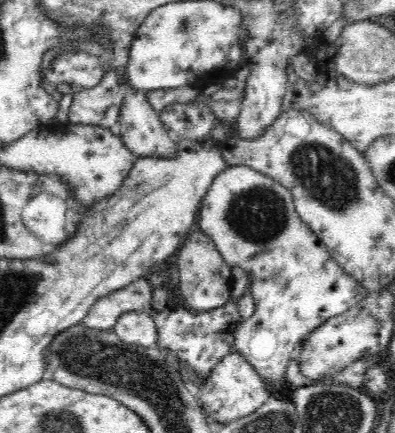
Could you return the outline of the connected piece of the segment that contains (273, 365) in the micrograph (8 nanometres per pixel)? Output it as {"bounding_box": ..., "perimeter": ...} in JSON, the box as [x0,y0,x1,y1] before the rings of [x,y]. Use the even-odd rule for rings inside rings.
{"bounding_box":[198,165,369,385],"perimeter":[[[229,165],[222,170],[203,197],[198,219],[199,230],[215,243],[223,260],[231,267],[242,268],[250,278],[249,292],[255,300],[255,314],[244,319],[235,330],[231,350],[243,355],[264,381],[288,385],[286,372],[289,360],[296,355],[304,338],[327,320],[355,307],[369,292],[331,258],[327,245],[320,242],[319,235],[311,232],[296,211],[292,192],[253,168]],[[263,250],[267,250],[271,260],[251,260]]]}

